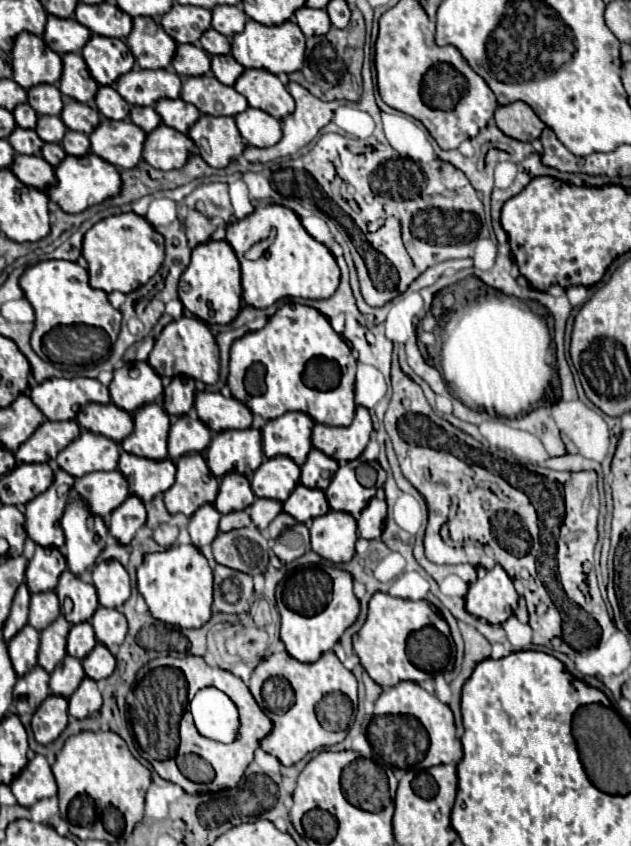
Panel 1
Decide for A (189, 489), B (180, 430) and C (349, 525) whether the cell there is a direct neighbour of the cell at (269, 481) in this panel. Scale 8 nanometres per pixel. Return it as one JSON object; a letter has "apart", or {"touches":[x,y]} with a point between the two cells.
{"A":"apart","B":"apart","C":"apart"}

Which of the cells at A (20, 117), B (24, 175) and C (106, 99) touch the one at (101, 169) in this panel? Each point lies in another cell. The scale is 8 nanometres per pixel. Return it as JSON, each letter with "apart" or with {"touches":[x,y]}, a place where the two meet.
{"A":"apart","B":{"touches":[54,179]},"C":"apart"}

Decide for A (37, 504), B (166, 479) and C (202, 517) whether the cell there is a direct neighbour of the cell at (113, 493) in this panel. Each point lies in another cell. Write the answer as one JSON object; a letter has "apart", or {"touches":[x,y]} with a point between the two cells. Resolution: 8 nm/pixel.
{"A":{"touches":[73,487]},"B":{"touches":[125,478]},"C":"apart"}

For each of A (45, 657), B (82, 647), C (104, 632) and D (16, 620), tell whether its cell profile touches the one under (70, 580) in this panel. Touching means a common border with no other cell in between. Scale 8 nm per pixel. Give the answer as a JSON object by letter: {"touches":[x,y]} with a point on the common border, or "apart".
{"A":{"touches":[66,620]},"B":{"touches":[80,621]},"C":{"touches":[94,612]},"D":"apart"}

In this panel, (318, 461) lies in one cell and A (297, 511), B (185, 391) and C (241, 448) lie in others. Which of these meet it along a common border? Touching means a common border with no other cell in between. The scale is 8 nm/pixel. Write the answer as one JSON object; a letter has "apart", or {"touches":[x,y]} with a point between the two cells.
{"A":{"touches":[311,487]},"B":"apart","C":"apart"}

